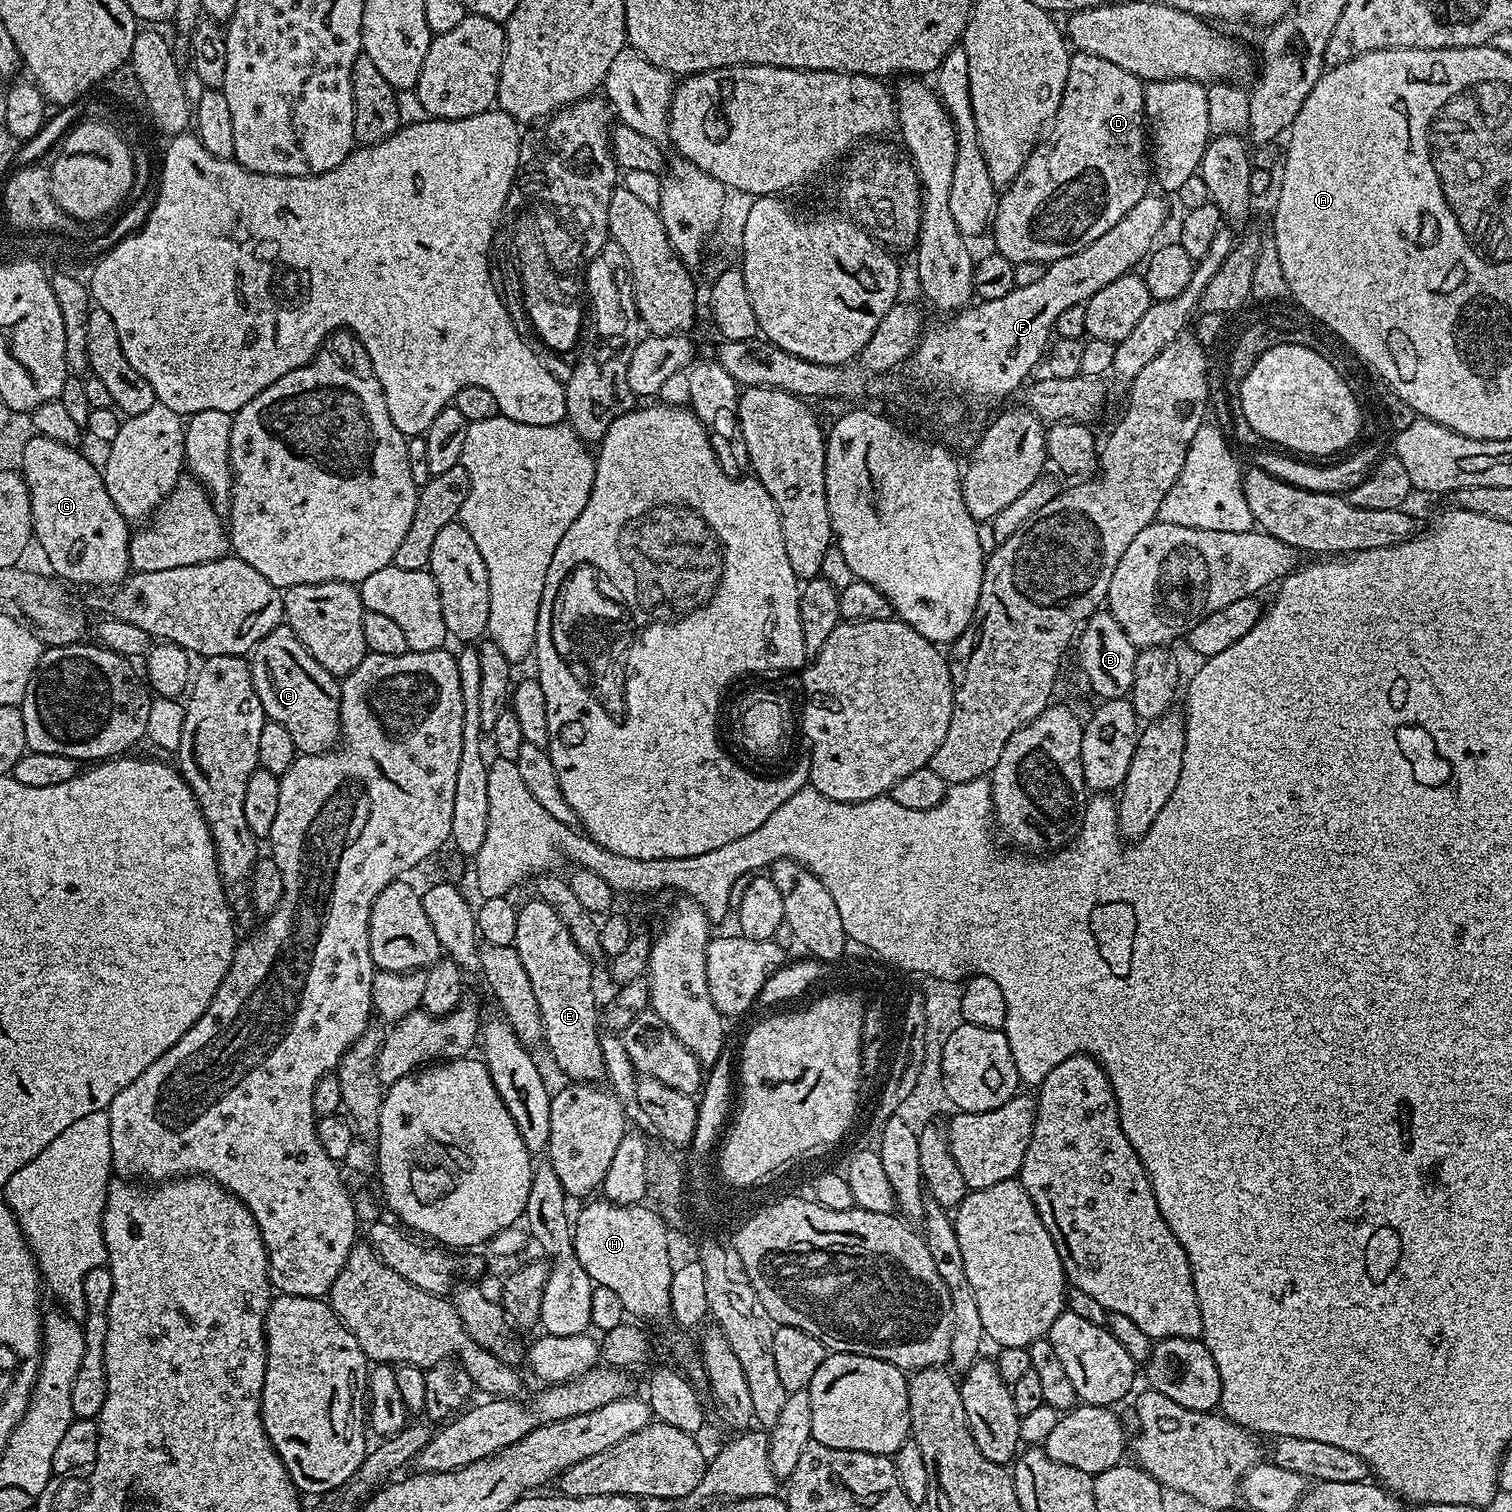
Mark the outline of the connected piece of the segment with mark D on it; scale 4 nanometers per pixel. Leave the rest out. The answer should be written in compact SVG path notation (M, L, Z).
M1076 52L1068 61L1068 77L1066 78L1066 90L1062 94L1062 102L1056 111L1054 123L1047 129L1046 135L1037 144L1030 158L1022 166L1018 178L999 193L998 203L994 213L994 219L990 225L990 236L996 239L995 251L1007 258L1012 264L1022 262L1038 262L1047 265L1058 258L1066 258L1094 242L1094 238L1102 238L1110 226L1122 222L1124 215L1149 191L1150 184L1150 156L1146 151L1146 117L1144 115L1144 89L1145 81L1140 80L1134 74L1122 70L1122 66L1114 66L1114 62L1106 62L1106 58L1098 58L1094 54Z

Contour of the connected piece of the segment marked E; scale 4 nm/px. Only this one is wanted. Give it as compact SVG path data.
M531 898L518 908L518 934L515 948L518 958L522 958L522 966L526 966L526 974L530 978L530 986L534 989L534 998L538 998L538 1010L544 1027L543 1043L548 1044L556 1064L568 1075L572 1082L600 1082L605 1079L604 1063L602 1062L601 1029L598 1027L598 1012L596 1016L596 992L592 989L593 961L589 960L574 942L570 930L564 925L564 920L546 901Z

